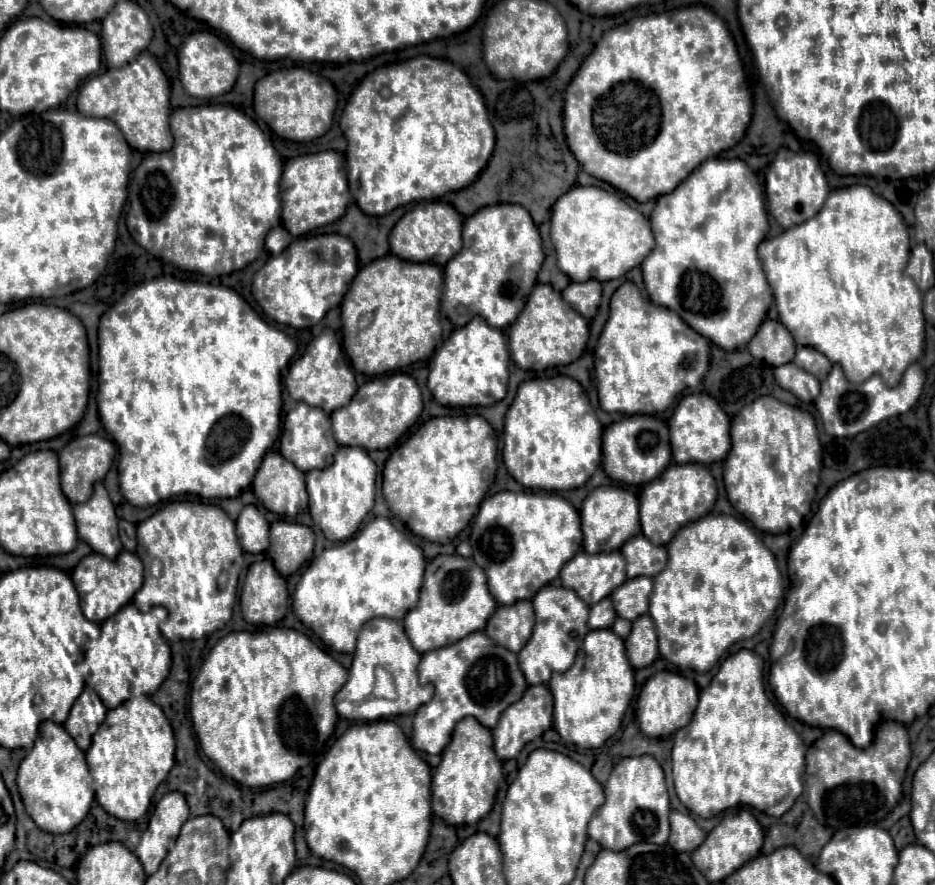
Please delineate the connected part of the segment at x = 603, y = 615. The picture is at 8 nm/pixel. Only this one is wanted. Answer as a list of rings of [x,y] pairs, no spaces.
[[[603,598],[601,602],[597,602],[595,606],[591,606],[591,614],[589,614],[589,628],[597,630],[597,628],[611,628],[615,622],[617,614],[613,610],[613,604],[609,598]]]

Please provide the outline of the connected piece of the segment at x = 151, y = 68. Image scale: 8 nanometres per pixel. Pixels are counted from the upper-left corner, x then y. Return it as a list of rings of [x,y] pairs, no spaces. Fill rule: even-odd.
[[[143,52],[131,64],[109,68],[107,72],[85,80],[77,94],[77,110],[85,116],[117,122],[133,150],[163,152],[173,146],[173,134],[169,128],[169,80],[149,52]]]

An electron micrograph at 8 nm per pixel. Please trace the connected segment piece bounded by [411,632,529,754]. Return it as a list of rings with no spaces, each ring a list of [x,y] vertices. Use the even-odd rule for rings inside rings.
[[[473,632],[451,646],[431,650],[421,656],[421,682],[431,682],[435,694],[431,702],[421,706],[413,718],[411,742],[417,750],[427,754],[441,754],[453,736],[455,724],[473,716],[481,726],[493,728],[501,712],[517,702],[527,690],[527,680],[517,664],[517,654],[497,646],[483,632]]]

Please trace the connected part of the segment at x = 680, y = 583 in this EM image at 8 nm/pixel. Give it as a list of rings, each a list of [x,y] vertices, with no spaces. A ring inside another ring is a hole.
[[[707,514],[687,524],[667,544],[667,552],[667,568],[653,576],[653,594],[649,598],[649,614],[655,620],[659,636],[659,652],[677,668],[709,672],[723,658],[729,646],[755,636],[775,612],[783,598],[783,580],[777,562],[745,522],[725,514]]]

